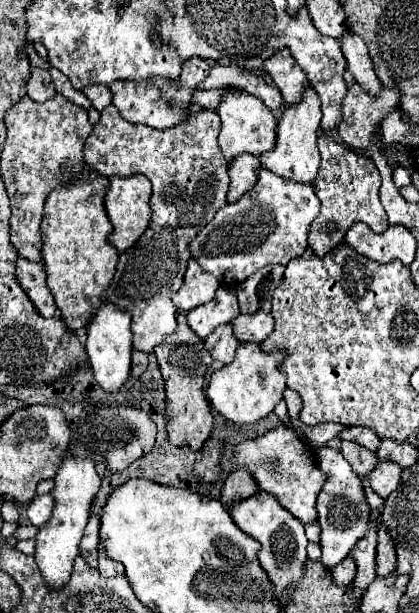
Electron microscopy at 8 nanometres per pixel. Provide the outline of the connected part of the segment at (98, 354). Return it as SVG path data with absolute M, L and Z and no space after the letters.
M105 300L95 310L91 322L87 324L85 350L99 386L103 390L117 392L123 386L123 382L129 378L129 370L131 370L131 314Z

